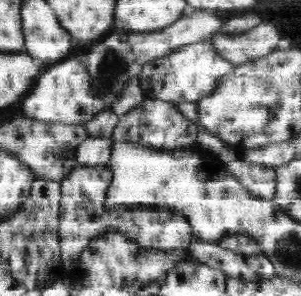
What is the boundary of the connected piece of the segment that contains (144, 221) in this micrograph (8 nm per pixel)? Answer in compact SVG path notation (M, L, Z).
M107 165L77 166L61 183L61 210L59 218L60 259L66 276L70 275L78 257L93 240L109 234L121 234L130 242L149 251L176 251L187 249L195 238L191 224L185 217L173 212L172 218L163 218L159 210L139 210L137 207L107 208L109 186L113 172Z

